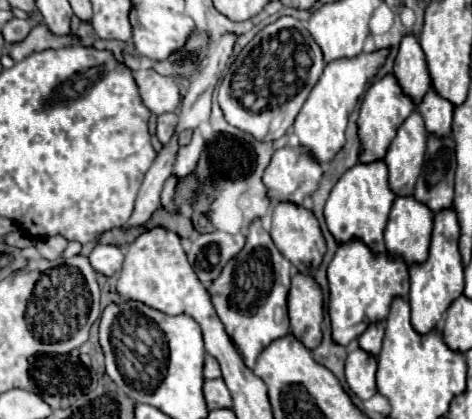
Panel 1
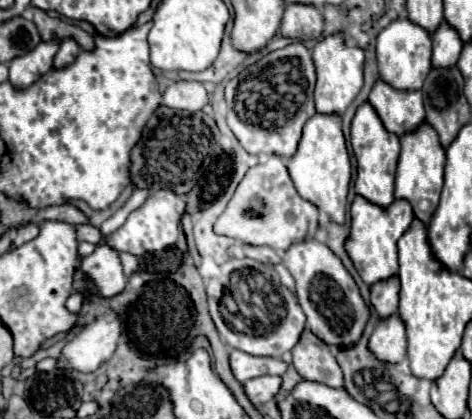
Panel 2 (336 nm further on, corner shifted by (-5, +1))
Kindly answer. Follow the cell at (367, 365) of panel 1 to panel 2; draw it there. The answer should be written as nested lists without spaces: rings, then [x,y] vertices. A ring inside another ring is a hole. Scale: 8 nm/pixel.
[[[399,314],[383,318],[369,338],[371,352],[385,362],[401,362],[407,356],[407,336]]]

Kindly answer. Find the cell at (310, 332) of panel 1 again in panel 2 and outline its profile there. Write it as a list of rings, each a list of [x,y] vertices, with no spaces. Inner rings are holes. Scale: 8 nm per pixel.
[[[309,328],[303,330],[301,340],[293,348],[293,366],[303,380],[343,388],[343,372],[335,356],[331,354],[329,346],[323,344]]]

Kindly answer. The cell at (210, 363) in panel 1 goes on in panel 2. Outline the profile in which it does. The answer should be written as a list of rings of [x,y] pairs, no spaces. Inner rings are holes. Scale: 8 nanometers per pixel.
[[[231,350],[231,370],[233,376],[239,382],[263,376],[263,374],[285,374],[287,366],[289,366],[289,358],[257,358],[251,354],[245,354],[241,350]]]

